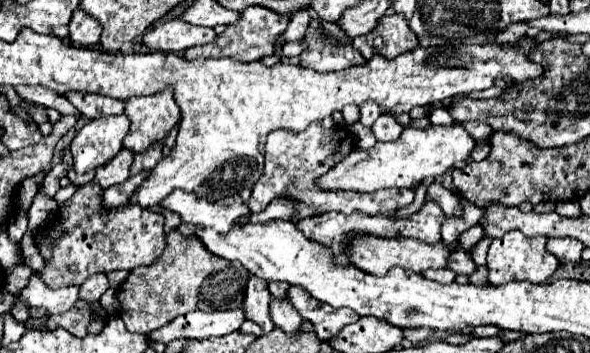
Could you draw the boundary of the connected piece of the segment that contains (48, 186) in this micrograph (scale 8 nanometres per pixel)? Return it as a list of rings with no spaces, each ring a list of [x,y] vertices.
[[[56,164],[48,174],[46,174],[46,178],[42,180],[42,184],[40,184],[40,194],[44,194],[44,196],[48,196],[48,198],[54,198],[54,194],[60,190],[60,178],[62,176],[66,176],[66,172],[68,172],[68,166],[66,164]]]

